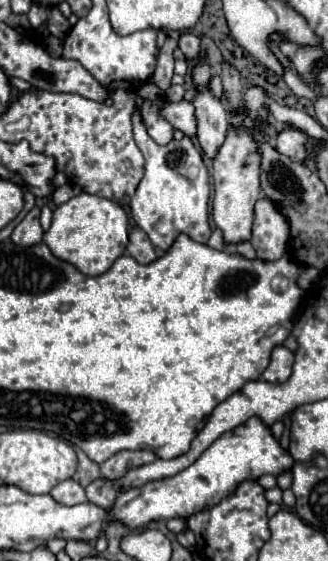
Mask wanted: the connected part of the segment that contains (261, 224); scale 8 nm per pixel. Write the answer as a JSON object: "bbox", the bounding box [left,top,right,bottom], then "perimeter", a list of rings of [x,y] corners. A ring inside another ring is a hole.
{"bbox":[251,197,289,261],"perimeter":[[[263,197],[255,203],[255,219],[251,231],[251,245],[259,259],[275,261],[287,251],[289,227],[287,219],[275,211],[275,203]]]}

